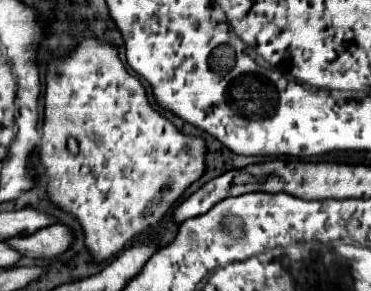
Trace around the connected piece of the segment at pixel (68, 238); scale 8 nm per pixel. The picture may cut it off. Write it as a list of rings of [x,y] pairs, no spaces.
[[[50,225],[46,229],[40,229],[38,233],[30,237],[16,237],[8,241],[16,251],[20,251],[24,257],[32,259],[50,259],[56,255],[62,255],[70,249],[74,243],[74,233],[68,225]]]

